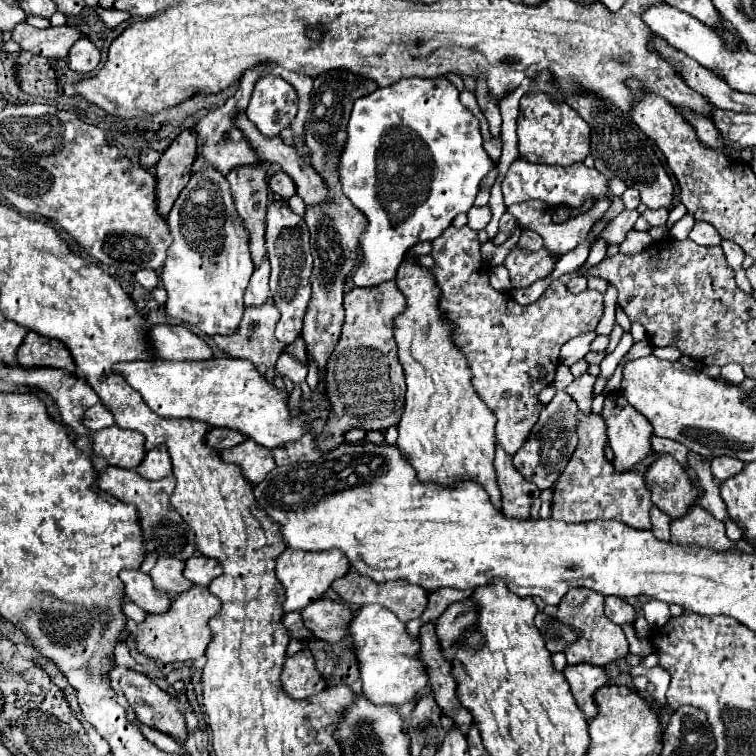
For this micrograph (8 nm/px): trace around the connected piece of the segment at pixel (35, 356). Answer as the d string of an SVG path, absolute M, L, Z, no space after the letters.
M33 331L27 333L25 343L19 347L17 359L23 369L53 367L53 369L63 369L63 371L75 375L75 361L71 357L69 349L55 339L39 337Z

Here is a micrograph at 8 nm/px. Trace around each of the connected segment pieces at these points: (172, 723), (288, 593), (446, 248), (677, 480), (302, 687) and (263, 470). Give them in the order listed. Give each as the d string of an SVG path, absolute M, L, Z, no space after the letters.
M129 671L121 677L121 689L141 723L159 729L181 743L187 741L187 725L179 707L171 701L171 695L159 689L147 675Z
M285 549L277 557L277 569L275 569L281 585L285 587L285 603L283 603L285 613L305 609L305 605L311 605L313 601L323 597L323 593L331 587L331 583L347 575L349 569L351 565L347 565L347 557L343 557L343 553L339 553L337 549L329 549L327 553L303 553L299 549L297 551Z
M453 225L447 227L435 241L433 241L433 259L435 259L435 279L443 291L441 309L447 313L447 319L455 323L455 345L465 353L473 371L473 385L479 397L487 403L489 409L497 415L495 435L497 443L509 453L515 455L523 441L529 437L535 421L539 421L539 413L543 403L539 401L541 389L553 383L555 371L559 367L559 349L571 337L577 337L587 331L595 331L601 315L603 315L603 295L599 291L583 291L573 295L561 281L553 281L545 293L531 305L519 305L509 293L495 291L489 285L489 273L485 271L485 263L479 251L477 233L469 227L455 229Z
M659 455L659 459L647 469L645 477L653 505L671 519L683 517L693 505L697 505L699 489L691 485L689 475L671 455Z
M309 649L287 657L281 681L283 689L295 699L307 699L327 687L323 675L315 669L315 659Z
M249 439L245 443L237 445L235 449L225 449L221 455L225 461L239 465L243 475L251 483L263 481L263 477L267 477L267 473L271 469L275 469L275 459L273 459L271 451Z

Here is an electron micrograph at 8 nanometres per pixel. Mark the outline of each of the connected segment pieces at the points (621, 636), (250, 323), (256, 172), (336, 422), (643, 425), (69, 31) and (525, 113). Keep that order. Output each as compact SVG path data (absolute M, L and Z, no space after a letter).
M571 589L561 605L557 607L557 619L579 629L581 637L577 639L577 643L573 643L565 655L569 665L577 665L577 663L591 663L591 665L609 665L615 659L621 659L629 653L629 643L625 639L625 633L619 625L615 625L613 621L609 621L603 613L605 609L605 597L601 593L593 593L591 589Z
M267 301L267 305L261 305L259 309L245 309L243 321L241 321L239 329L231 337L219 337L219 335L215 335L213 339L215 339L217 347L221 351L225 351L227 355L237 357L237 359L247 359L247 361L251 361L259 369L259 373L265 373L271 365L277 363L279 355L287 347L281 341L277 341L275 335L273 335L277 319L279 319L279 309L275 309L273 301Z
M239 165L227 173L235 207L245 227L251 233L253 263L259 265L265 257L265 213L269 205L267 169L263 165Z
M385 281L377 287L353 287L345 299L345 321L339 343L325 365L323 383L331 403L325 429L333 441L343 441L349 429L377 429L397 425L405 401L405 375L397 361L397 345L393 339L393 319L403 313L405 297L399 293L395 281Z
M615 391L615 393L609 393L605 397L605 403L603 403L603 413L601 413L607 421L607 435L609 435L609 447L613 449L615 453L615 469L617 471L627 471L627 469L633 469L635 463L639 463L643 457L647 457L651 453L651 435L653 435L653 429L651 429L651 423L635 409L627 403L627 399L623 397L621 391Z
M21 23L13 31L13 41L17 41L25 51L51 59L65 59L79 37L83 37L83 33L77 27L69 25L37 29Z
M529 91L521 97L521 109L517 117L519 155L533 163L549 165L573 165L589 155L589 125L563 101L551 101L545 93Z

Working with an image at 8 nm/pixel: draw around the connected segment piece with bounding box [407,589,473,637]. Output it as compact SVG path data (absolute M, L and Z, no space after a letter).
M439 589L439 591L435 591L435 593L431 593L431 595L429 595L429 605L427 605L427 609L423 611L423 615L419 615L419 617L413 619L411 623L407 623L407 631L417 637L417 635L419 635L419 629L421 629L425 623L429 623L429 621L435 623L435 621L441 617L441 613L443 613L451 603L463 601L463 599L467 599L471 593L473 593L471 589L467 589L467 591L459 591L459 589Z

